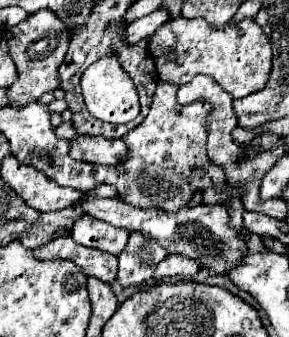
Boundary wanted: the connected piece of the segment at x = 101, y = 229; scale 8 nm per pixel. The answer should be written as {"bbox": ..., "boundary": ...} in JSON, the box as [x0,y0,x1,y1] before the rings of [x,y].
{"bbox":[71,215,129,253],"boundary":[[[83,215],[81,219],[75,221],[71,229],[71,237],[79,245],[93,247],[105,253],[113,253],[115,245],[125,245],[129,231],[115,229],[113,225],[105,225],[105,221],[97,221],[95,217]]]}

